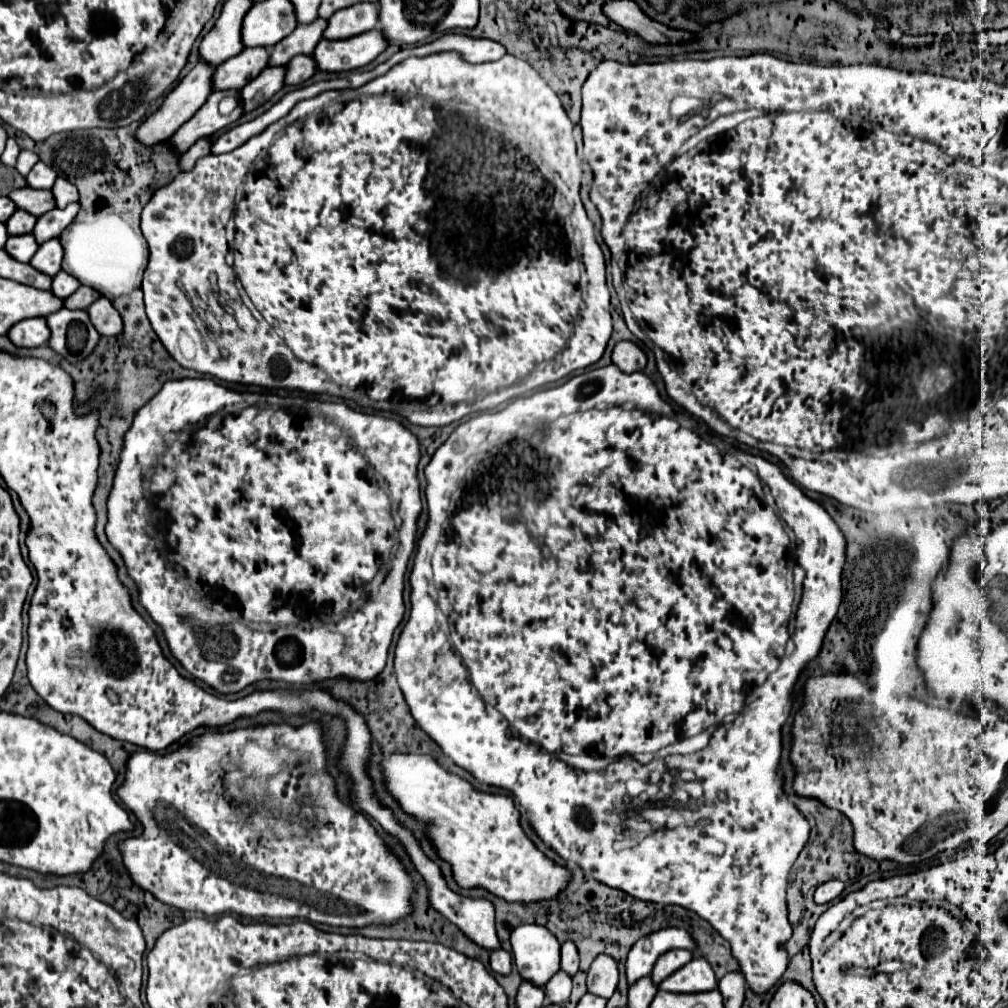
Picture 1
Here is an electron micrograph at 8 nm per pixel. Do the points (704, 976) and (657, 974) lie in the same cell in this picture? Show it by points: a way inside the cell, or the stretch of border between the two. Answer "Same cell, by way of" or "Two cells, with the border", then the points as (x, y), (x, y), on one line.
Two cells, with the border (658, 985), (667, 976), (688, 964), (695, 956)

